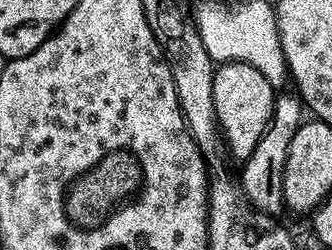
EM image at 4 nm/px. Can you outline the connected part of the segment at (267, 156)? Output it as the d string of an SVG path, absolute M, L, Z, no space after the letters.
M279 94L274 101L274 112L270 118L270 124L262 135L260 141L256 141L256 149L241 164L242 179L240 178L240 190L245 202L251 208L254 207L262 215L278 215L284 211L284 161L288 161L288 145L292 145L292 136L296 129L304 121L304 104L297 94Z

